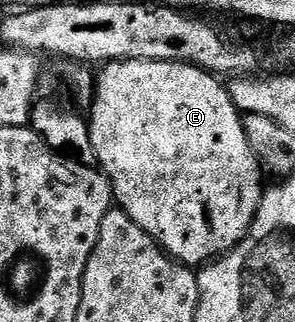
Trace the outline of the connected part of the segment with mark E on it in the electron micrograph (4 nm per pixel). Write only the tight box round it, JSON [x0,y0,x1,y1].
[88,60,264,266]

